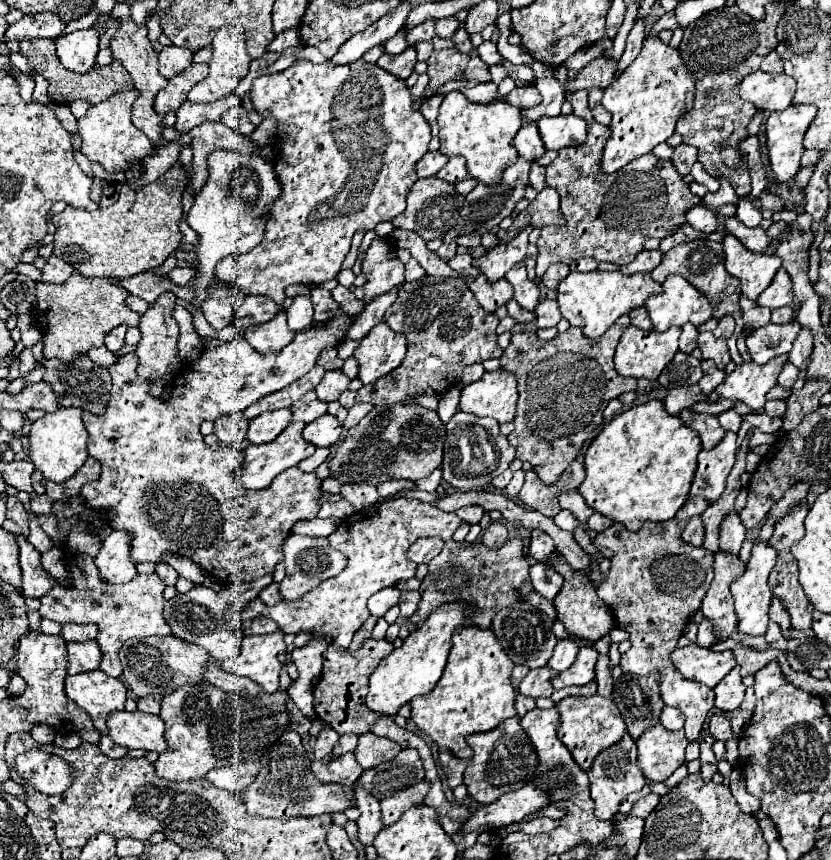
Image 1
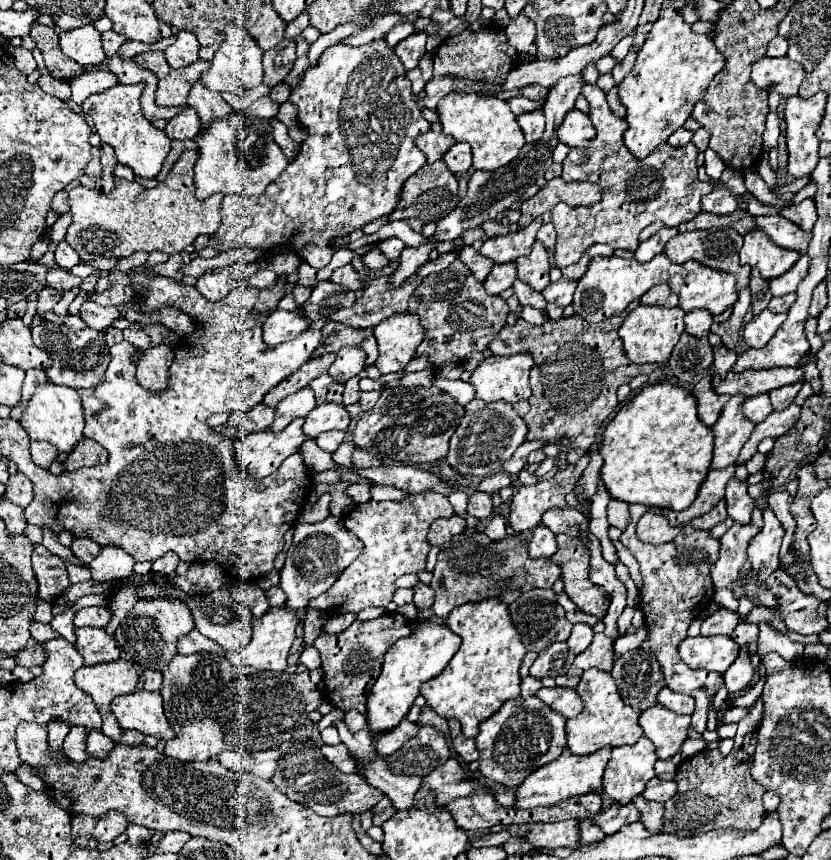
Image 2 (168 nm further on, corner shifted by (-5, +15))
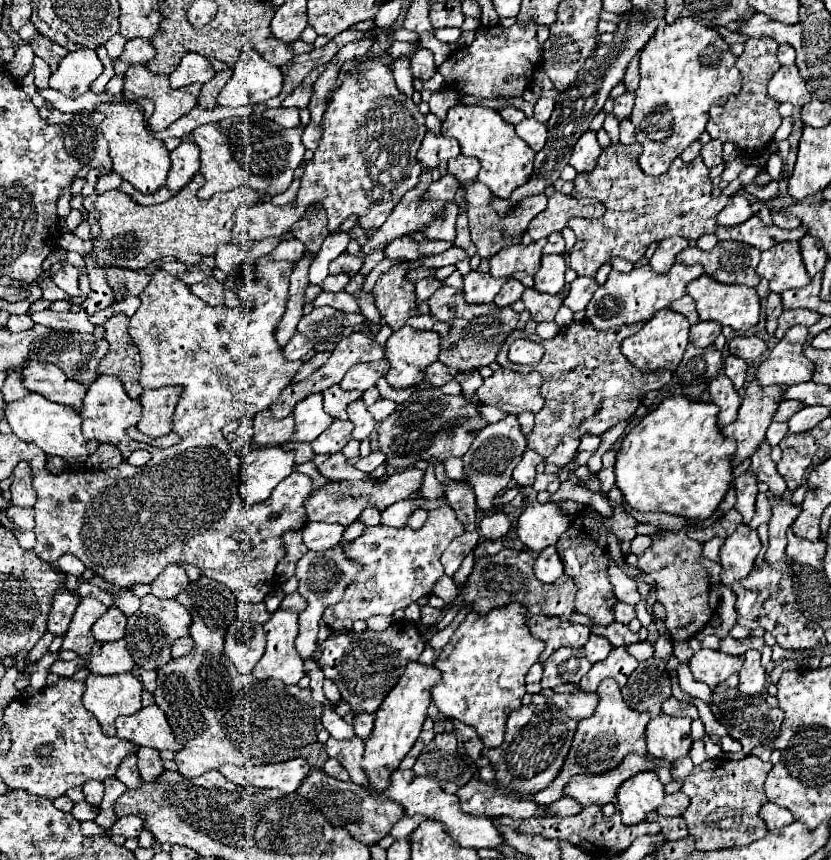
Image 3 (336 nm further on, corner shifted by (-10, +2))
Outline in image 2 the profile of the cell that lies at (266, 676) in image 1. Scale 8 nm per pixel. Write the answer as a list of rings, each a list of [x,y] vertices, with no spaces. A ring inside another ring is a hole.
[[[271,607],[263,617],[253,621],[253,641],[241,653],[227,653],[227,657],[235,665],[251,665],[257,669],[267,671],[285,671],[287,669],[287,655],[295,641],[295,627],[299,625],[299,617],[285,607]]]

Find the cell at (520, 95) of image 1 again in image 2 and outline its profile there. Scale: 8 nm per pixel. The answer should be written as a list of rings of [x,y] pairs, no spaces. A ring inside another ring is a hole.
[[[527,85],[527,87],[523,87],[523,95],[527,99],[533,99],[533,101],[543,101],[547,97],[547,93],[549,93],[549,89],[545,89],[541,85]]]

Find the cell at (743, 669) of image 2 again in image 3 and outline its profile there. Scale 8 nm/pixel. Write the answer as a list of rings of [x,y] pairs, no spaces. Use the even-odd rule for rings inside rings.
[[[748,650],[744,654],[746,662],[740,670],[740,684],[738,690],[746,696],[750,694],[760,694],[762,688],[766,686],[766,670],[760,666],[760,652]]]

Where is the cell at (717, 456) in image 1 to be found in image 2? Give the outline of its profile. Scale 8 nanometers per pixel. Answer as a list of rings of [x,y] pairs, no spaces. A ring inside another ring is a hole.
[[[733,395],[727,405],[723,407],[723,413],[719,415],[717,423],[713,425],[715,431],[715,451],[713,451],[713,469],[725,469],[727,465],[733,465],[739,457],[741,447],[747,443],[751,431],[755,429],[753,421],[747,421],[747,417],[741,411],[741,405],[745,403],[745,395]]]

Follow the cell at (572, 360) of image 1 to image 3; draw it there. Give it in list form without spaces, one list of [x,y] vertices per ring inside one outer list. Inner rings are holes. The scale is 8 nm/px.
[[[572,322],[570,326],[564,326],[560,334],[556,334],[552,340],[540,342],[544,346],[544,356],[538,364],[530,366],[514,364],[508,360],[508,348],[522,336],[519,332],[522,330],[514,330],[506,338],[496,362],[502,368],[514,372],[527,374],[536,370],[544,378],[542,396],[546,404],[536,414],[536,424],[526,436],[528,448],[536,450],[540,456],[550,456],[564,436],[582,438],[584,434],[596,434],[602,438],[604,432],[608,432],[618,422],[628,420],[636,412],[648,390],[660,390],[670,382],[672,372],[660,370],[654,374],[642,374],[620,352],[622,340],[630,334],[636,334],[642,326],[644,322],[638,322],[630,326],[620,326],[618,330],[600,332],[594,330],[588,322]]]

